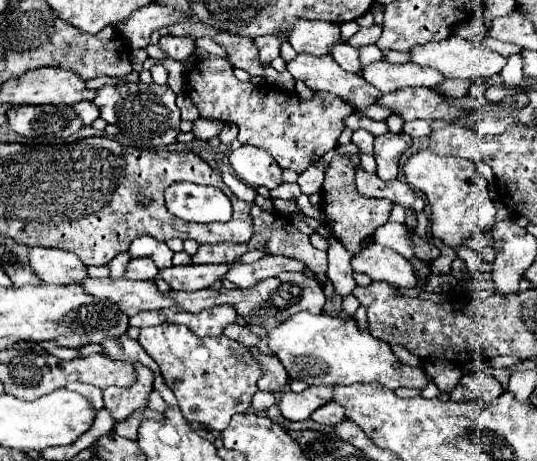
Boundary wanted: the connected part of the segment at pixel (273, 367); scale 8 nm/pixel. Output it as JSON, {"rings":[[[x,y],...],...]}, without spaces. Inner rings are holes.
{"rings":[[[256,346],[250,348],[252,354],[256,354],[256,360],[260,362],[260,368],[264,370],[258,388],[260,390],[272,390],[272,392],[282,392],[286,382],[288,382],[288,374],[284,370],[284,366],[280,364],[280,360],[276,356],[266,356],[262,354]]]}

